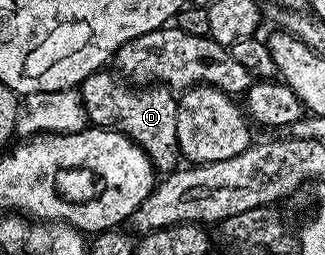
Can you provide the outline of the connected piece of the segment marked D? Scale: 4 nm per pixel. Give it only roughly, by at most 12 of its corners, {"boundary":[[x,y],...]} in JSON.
{"boundary":[[101,68],[78,89],[93,127],[119,130],[157,171],[181,165],[169,87]]}

